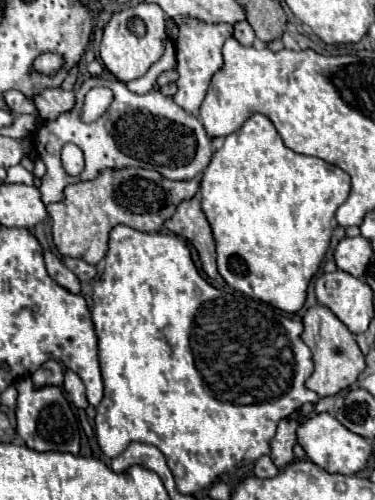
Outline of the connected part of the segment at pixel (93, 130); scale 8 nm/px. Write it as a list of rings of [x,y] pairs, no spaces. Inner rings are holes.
[[[88,78],[76,92],[76,108],[68,114],[62,114],[54,122],[42,122],[40,128],[34,132],[34,148],[42,162],[46,164],[46,174],[42,176],[40,192],[42,202],[62,202],[64,188],[72,182],[94,180],[106,168],[148,168],[158,170],[164,178],[170,180],[194,180],[210,162],[212,146],[210,136],[206,134],[202,122],[192,114],[184,112],[180,106],[174,104],[170,96],[162,96],[158,90],[150,90],[144,96],[132,94],[124,82],[120,80],[104,80],[104,78]],[[94,86],[108,86],[114,92],[114,102],[96,122],[82,122],[82,102],[90,88]],[[64,144],[76,144],[84,152],[86,166],[74,178],[66,174],[60,158],[60,150]]]

